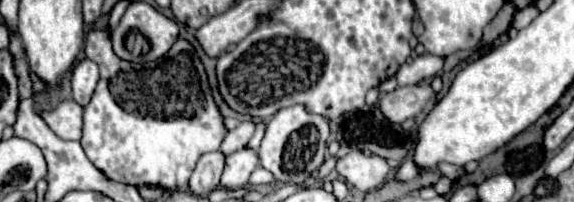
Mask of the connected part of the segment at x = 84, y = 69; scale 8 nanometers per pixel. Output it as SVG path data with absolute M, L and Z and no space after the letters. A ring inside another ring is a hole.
M81 60L75 68L73 68L73 78L71 78L71 86L73 86L73 100L79 106L87 106L95 86L99 80L99 66L91 60Z

